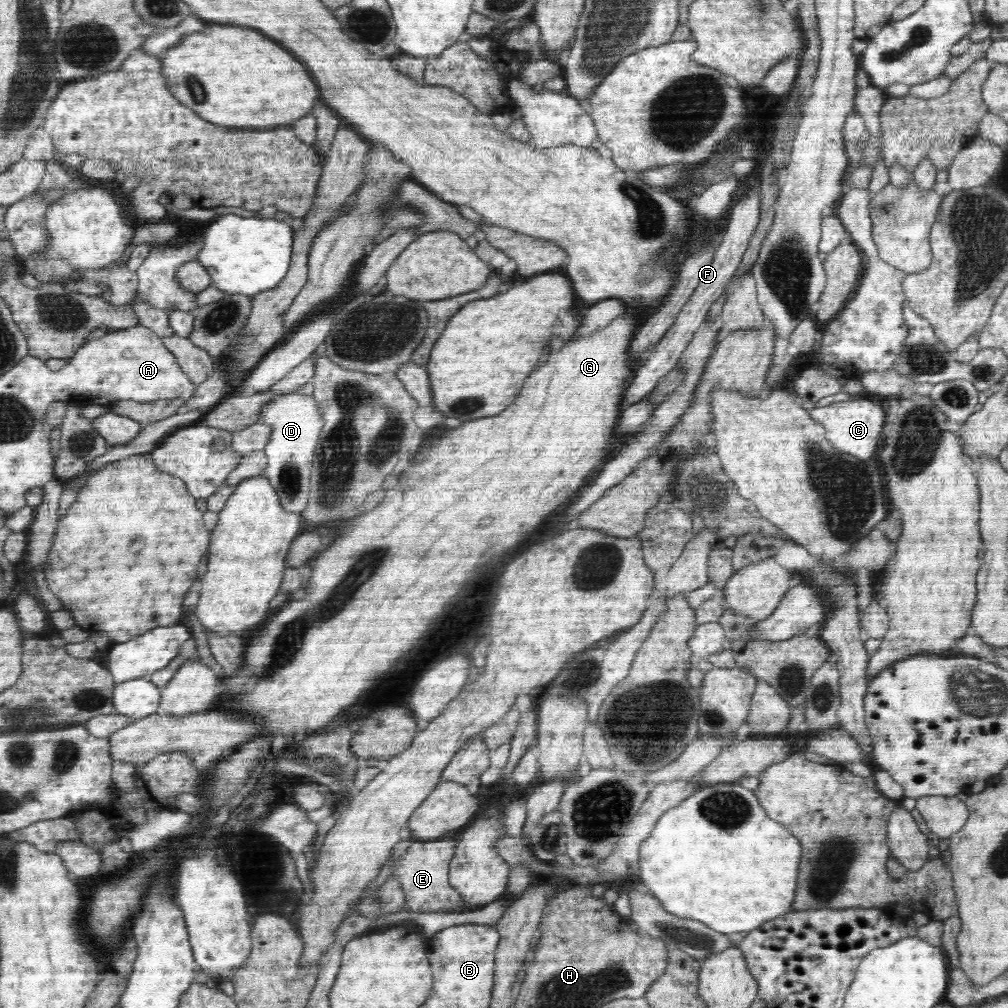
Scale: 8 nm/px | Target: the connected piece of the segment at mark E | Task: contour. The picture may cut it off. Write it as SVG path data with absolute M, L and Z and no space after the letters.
M432 839L431 841L414 841L405 851L406 854L402 858L398 858L398 862L388 862L384 866L384 870L368 884L366 891L360 896L360 900L368 895L371 895L382 883L385 883L386 878L390 874L396 873L402 885L402 891L406 895L406 904L400 908L412 912L427 913L427 912L446 912L458 913L477 910L476 906L467 906L467 904L459 896L458 892L450 886L449 864L455 853L457 840L442 840Z

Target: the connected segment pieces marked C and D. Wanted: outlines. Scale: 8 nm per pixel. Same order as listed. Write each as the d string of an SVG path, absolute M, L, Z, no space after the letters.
M855 396L854 400L832 403L828 406L815 406L809 411L811 417L826 428L826 436L832 442L832 446L840 448L842 452L848 452L862 460L868 460L878 450L884 428L884 405L874 403L866 396Z
M295 391L276 395L262 407L258 421L271 428L269 441L264 448L267 465L263 474L278 494L282 508L302 514L309 501L314 450L324 426L320 405L313 395Z

